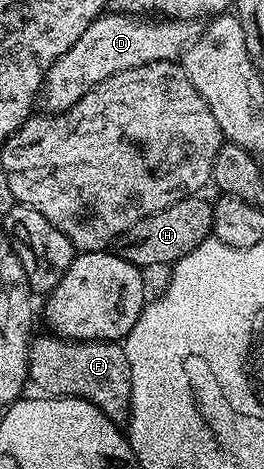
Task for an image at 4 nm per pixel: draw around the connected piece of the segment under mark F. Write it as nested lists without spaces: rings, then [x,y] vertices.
[[[45,333],[46,335],[42,335],[38,338],[36,336],[31,340],[31,343],[29,344],[29,350],[28,350],[28,376],[29,376],[29,382],[34,386],[36,385],[39,389],[37,389],[41,394],[44,394],[45,396],[52,396],[52,397],[80,397],[86,399],[90,403],[94,403],[95,406],[98,407],[100,411],[102,411],[103,414],[105,414],[108,418],[110,418],[112,421],[115,421],[117,423],[125,422],[129,415],[131,414],[130,409],[130,395],[132,394],[132,388],[130,387],[130,365],[129,365],[129,359],[126,358],[126,353],[123,349],[123,346],[119,342],[115,341],[70,341],[67,338],[60,338],[57,337],[55,334],[52,333]]]

